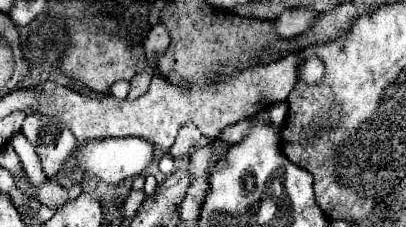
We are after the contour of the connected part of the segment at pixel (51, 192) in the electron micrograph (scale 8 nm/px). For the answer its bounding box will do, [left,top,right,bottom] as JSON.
[16,177,70,209]

